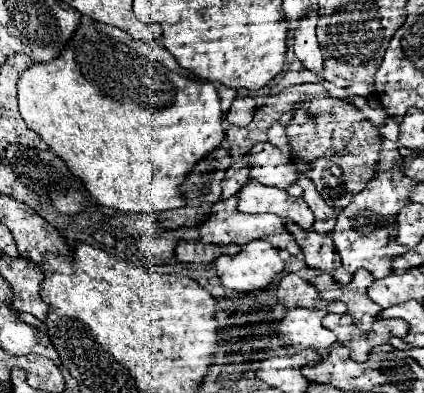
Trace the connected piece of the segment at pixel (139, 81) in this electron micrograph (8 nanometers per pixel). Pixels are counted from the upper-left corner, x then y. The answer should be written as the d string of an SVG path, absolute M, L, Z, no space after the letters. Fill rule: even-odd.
M82 17L78 29L74 31L74 37L70 37L70 41L66 43L66 47L62 49L62 53L54 61L34 63L30 69L22 71L22 77L18 77L18 107L20 107L20 115L26 121L26 125L30 129L34 129L50 145L50 149L68 163L68 167L72 169L72 173L84 179L90 197L98 205L114 209L114 211L121 213L131 212L142 214L158 213L166 211L166 209L182 207L184 199L182 199L182 195L178 191L178 185L192 171L194 163L200 161L202 157L206 157L216 147L220 147L220 143L224 139L220 97L218 97L214 85L208 83L208 81L188 79L188 77L182 77L182 75L176 75L176 73L168 71L166 67L148 67L148 59L142 57L142 55L138 55L136 51L132 51L128 45L124 45L124 43L118 43L118 47L114 47L114 45L116 45L116 41L110 35L100 33L96 29L96 21L92 21L90 17Z

